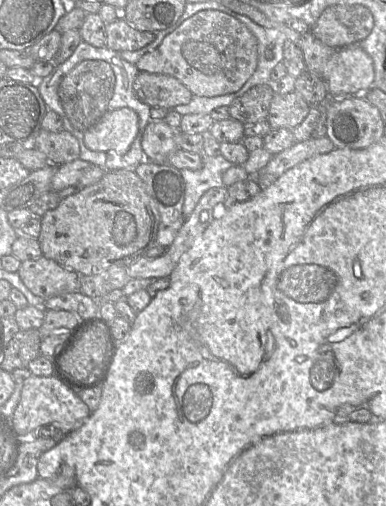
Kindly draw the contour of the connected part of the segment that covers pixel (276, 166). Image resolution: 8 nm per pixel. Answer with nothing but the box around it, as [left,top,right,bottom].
[260,136,334,178]

